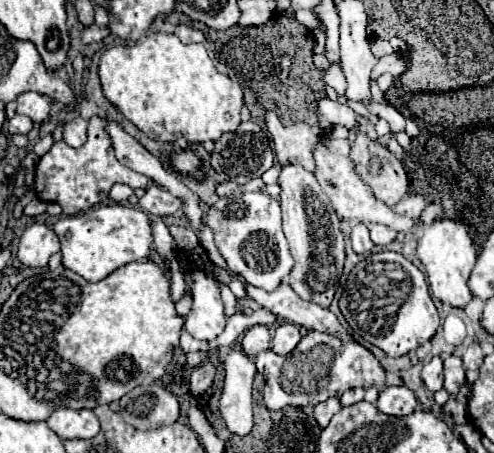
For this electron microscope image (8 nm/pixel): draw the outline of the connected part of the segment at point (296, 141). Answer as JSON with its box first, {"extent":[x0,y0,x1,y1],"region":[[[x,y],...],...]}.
{"extent":[264,111,322,173],"region":[[[268,111],[264,119],[266,119],[266,127],[274,139],[274,151],[276,151],[280,165],[298,163],[306,171],[314,173],[312,149],[318,143],[322,129],[310,127],[306,123],[296,123],[296,125],[284,127],[274,111]]]}

